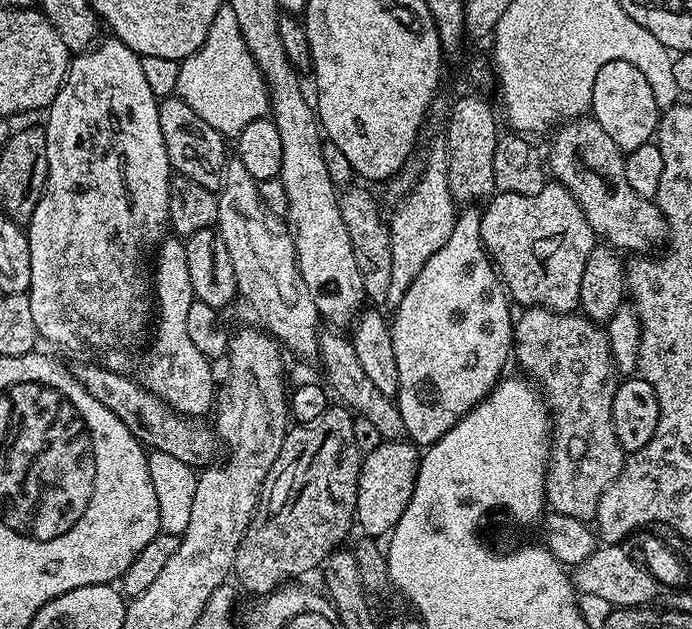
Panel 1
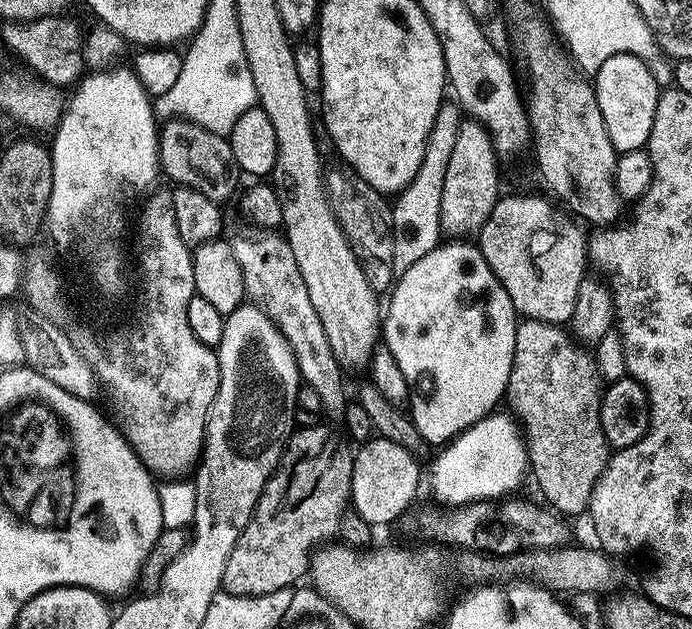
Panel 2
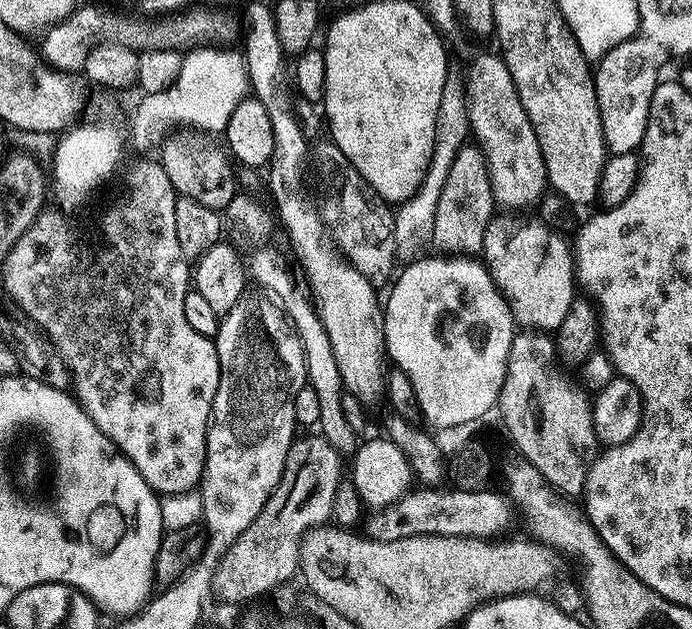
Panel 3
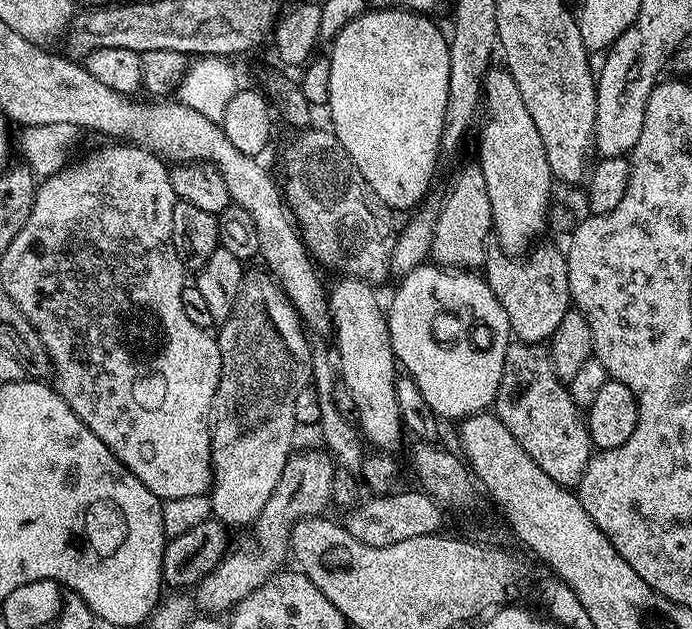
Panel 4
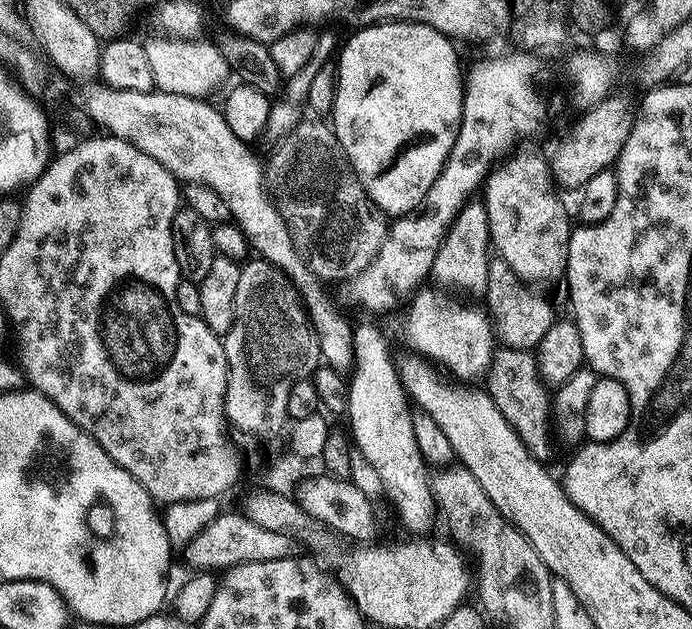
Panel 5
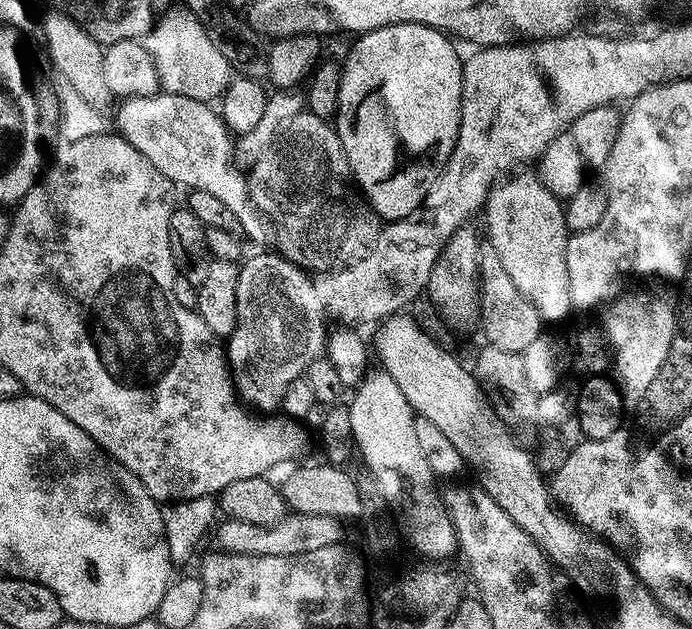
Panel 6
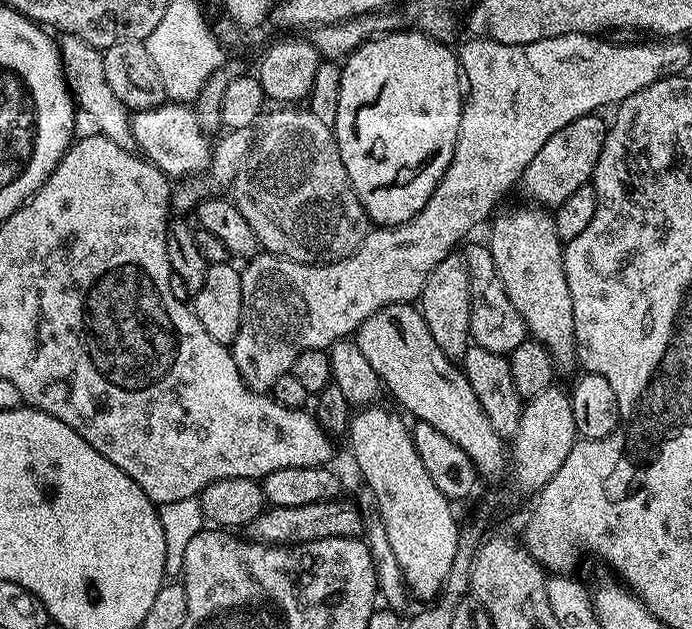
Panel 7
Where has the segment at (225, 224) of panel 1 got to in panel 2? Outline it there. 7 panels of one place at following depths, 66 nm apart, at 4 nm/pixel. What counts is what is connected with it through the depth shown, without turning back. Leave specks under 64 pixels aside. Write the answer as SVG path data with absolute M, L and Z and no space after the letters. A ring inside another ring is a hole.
M252 226L249 232L231 237L230 243L234 256L238 259L239 269L242 270L247 299L260 308L285 336L295 356L301 381L317 391L325 413L330 416L343 415L348 405L342 376L344 370L330 349L330 342L327 341L322 322L311 305L306 282L298 270L298 262L295 261L294 252L290 250L287 239L279 231Z

